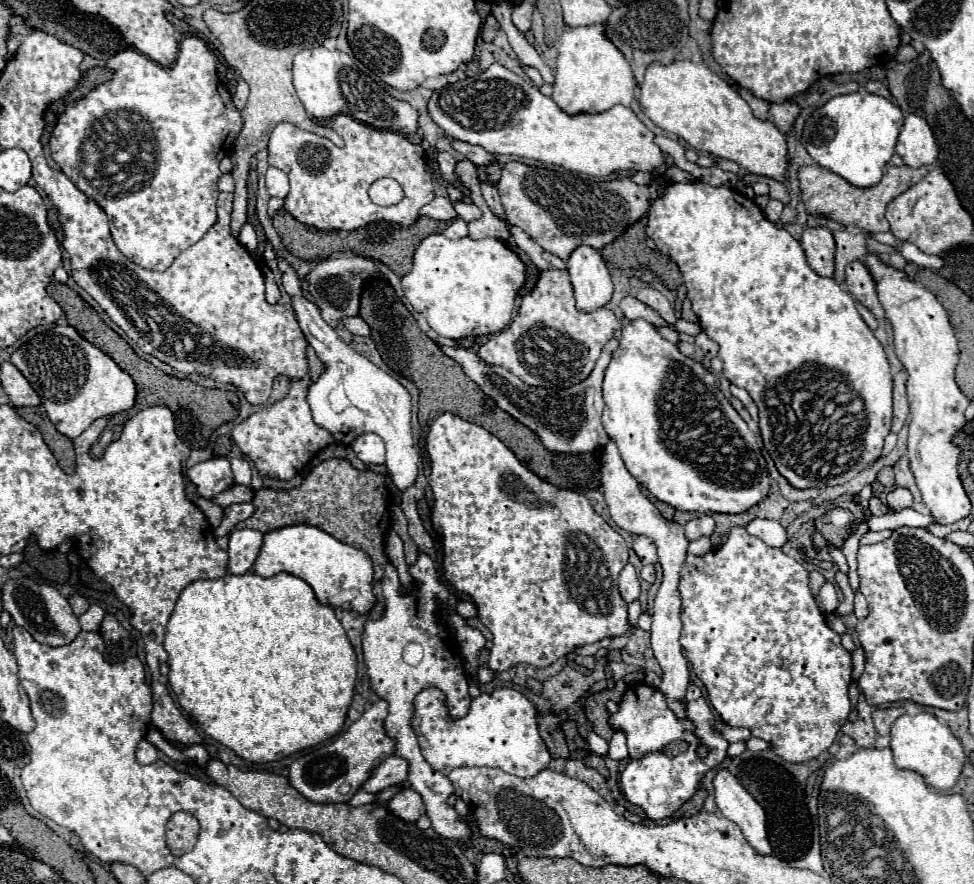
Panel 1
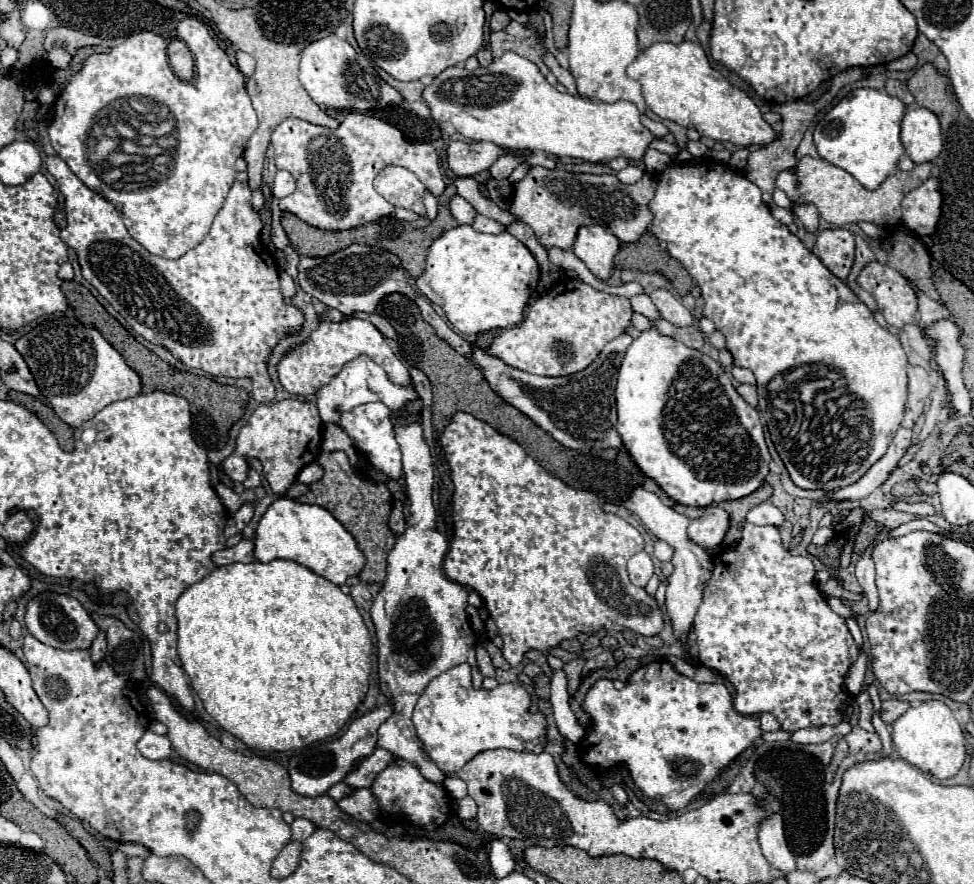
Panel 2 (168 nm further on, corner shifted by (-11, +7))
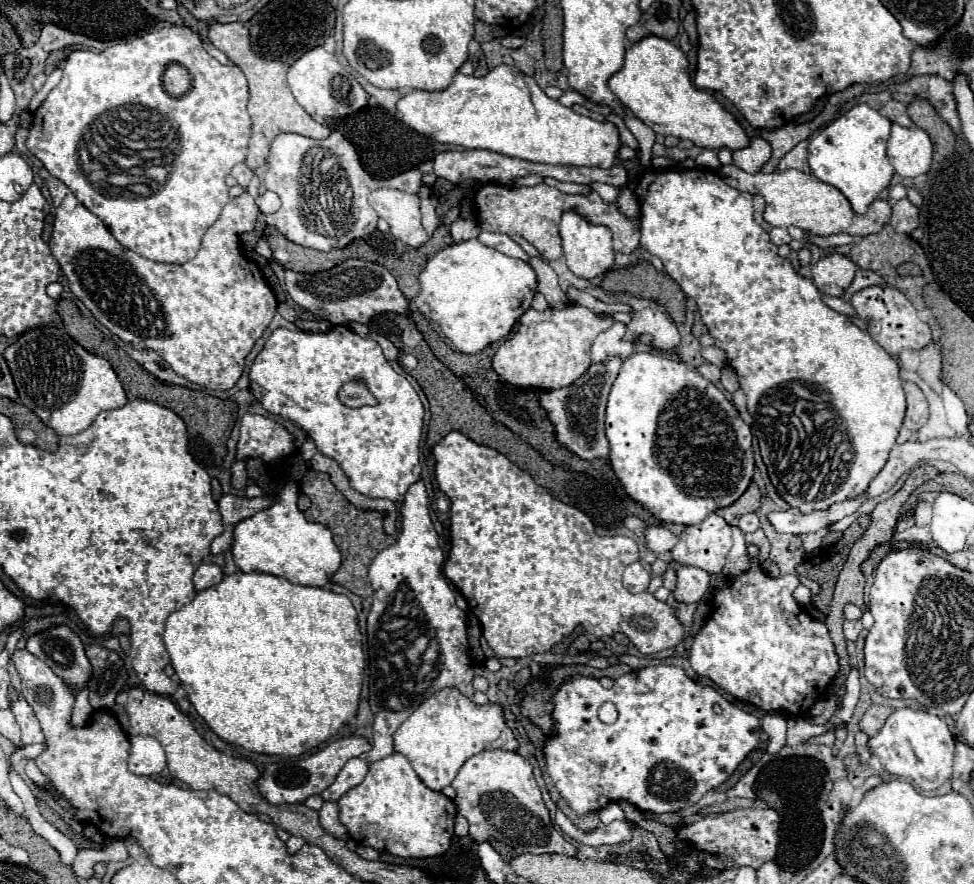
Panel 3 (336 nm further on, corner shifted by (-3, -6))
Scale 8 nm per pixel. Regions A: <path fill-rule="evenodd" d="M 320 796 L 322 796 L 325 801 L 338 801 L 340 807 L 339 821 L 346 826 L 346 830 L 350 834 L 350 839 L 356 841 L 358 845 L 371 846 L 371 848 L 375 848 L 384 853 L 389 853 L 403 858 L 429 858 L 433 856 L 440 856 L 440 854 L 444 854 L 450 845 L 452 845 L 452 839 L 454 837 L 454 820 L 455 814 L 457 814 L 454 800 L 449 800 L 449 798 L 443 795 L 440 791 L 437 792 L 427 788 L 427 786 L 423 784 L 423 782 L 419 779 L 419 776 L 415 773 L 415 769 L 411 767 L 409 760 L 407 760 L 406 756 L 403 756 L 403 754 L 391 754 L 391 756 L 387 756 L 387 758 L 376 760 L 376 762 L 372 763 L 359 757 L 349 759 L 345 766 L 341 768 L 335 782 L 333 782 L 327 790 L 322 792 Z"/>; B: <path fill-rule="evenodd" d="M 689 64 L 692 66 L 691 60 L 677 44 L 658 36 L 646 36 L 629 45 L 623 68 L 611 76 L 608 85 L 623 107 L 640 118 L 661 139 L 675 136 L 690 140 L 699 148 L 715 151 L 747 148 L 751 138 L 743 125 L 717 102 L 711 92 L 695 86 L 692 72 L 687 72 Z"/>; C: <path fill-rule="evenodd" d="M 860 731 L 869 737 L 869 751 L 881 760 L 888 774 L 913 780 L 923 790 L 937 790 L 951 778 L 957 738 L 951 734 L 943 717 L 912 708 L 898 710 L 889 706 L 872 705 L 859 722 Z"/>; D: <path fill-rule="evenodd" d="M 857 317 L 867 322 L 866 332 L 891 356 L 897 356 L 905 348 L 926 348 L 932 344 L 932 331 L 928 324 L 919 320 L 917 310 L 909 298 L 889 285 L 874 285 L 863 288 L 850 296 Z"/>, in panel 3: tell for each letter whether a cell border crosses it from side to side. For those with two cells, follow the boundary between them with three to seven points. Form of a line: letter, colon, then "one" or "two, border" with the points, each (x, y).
A: two, border (370, 763), (362, 780), (337, 800)
B: one
C: two, border (894, 708), (879, 730), (870, 737)
D: one

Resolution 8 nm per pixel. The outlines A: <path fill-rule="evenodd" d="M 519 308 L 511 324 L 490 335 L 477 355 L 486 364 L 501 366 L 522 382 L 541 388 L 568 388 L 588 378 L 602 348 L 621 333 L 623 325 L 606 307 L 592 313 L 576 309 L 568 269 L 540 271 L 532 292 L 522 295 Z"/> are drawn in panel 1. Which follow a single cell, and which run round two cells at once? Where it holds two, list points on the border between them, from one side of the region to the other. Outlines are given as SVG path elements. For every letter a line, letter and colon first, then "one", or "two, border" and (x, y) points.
A: one

